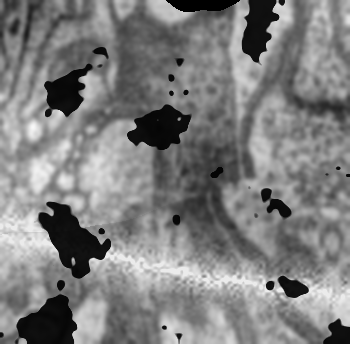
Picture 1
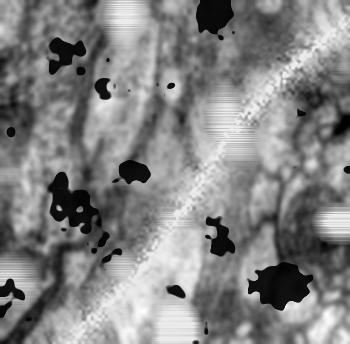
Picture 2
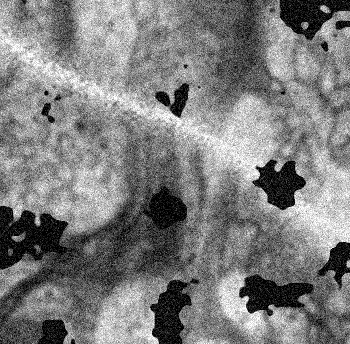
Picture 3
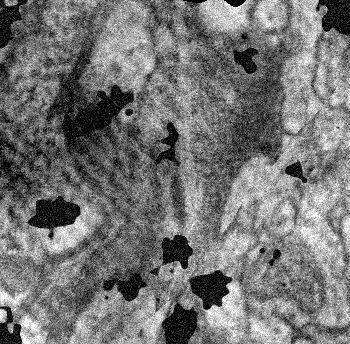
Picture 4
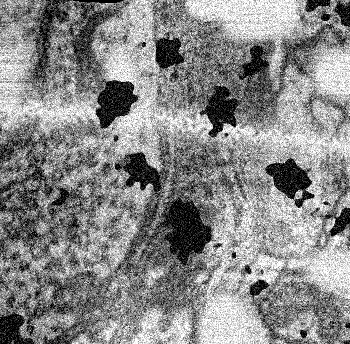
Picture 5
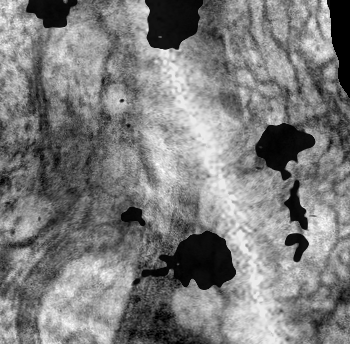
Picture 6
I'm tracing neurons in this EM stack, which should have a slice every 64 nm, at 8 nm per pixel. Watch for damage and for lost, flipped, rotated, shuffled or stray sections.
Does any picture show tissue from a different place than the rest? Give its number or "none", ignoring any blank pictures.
none

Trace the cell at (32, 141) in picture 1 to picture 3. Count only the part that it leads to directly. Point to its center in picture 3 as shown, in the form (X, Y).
(328, 80)

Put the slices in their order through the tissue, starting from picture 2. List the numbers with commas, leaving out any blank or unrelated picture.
2, 6, 4, 3, 5, 1

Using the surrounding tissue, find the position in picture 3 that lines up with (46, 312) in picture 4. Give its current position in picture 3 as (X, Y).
(67, 282)

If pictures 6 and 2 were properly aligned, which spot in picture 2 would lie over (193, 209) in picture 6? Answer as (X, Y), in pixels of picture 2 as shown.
(253, 163)

